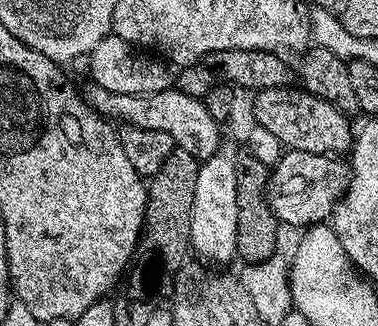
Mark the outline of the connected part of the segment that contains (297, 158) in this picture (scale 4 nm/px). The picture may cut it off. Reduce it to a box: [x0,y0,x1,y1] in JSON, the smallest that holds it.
[267,151,350,227]

